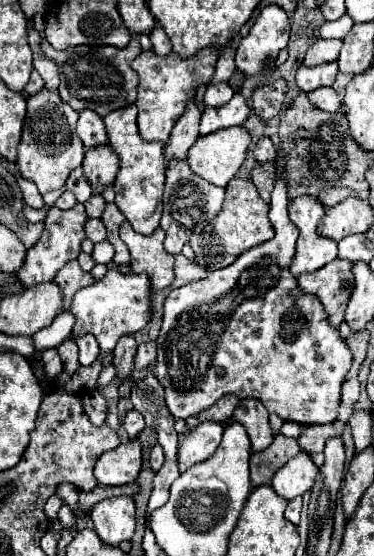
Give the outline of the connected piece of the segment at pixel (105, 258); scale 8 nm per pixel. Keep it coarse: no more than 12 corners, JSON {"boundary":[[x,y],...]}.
{"boundary":[[108,241],[96,243],[92,257],[96,263],[108,265],[114,247]]}

